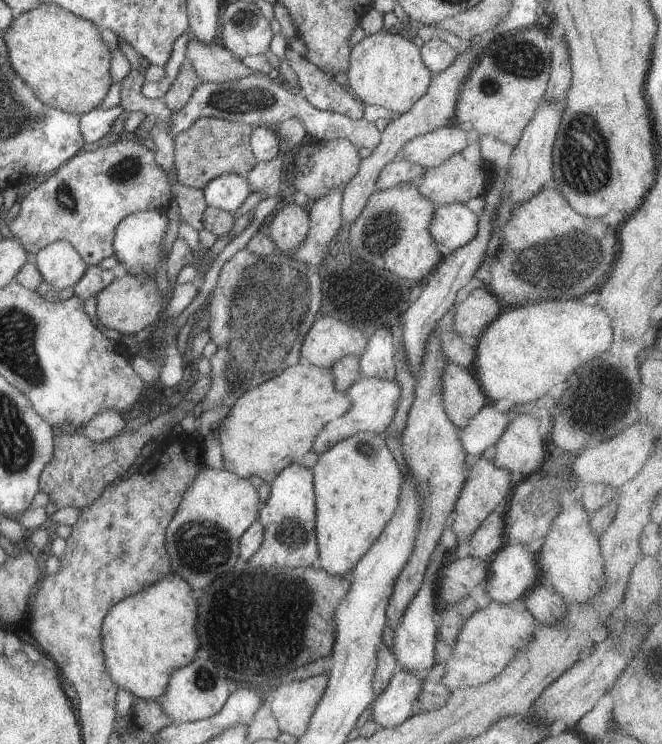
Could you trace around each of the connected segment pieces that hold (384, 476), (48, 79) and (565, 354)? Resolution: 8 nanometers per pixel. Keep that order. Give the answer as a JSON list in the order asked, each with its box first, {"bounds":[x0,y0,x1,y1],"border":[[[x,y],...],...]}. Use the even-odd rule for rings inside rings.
[{"bounds":[311,432,403,577],"border":[[[359,432],[338,442],[319,456],[311,470],[314,474],[315,536],[319,546],[320,566],[329,575],[342,577],[347,571],[356,568],[356,564],[372,548],[372,544],[376,544],[382,530],[394,516],[400,500],[403,474],[386,445],[384,434],[371,432]]]},{"bounds":[3,4,114,115],"border":[[[43,4],[14,17],[10,28],[3,33],[3,36],[8,46],[8,58],[14,72],[36,92],[36,96],[44,104],[52,108],[60,108],[64,112],[83,115],[97,109],[106,98],[110,86],[114,84],[110,72],[110,47],[102,40],[100,33],[96,25],[89,20],[84,20],[60,6]]]},{"bounds":[472,299,612,406],"border":[[[581,299],[537,301],[522,308],[504,310],[484,329],[474,345],[476,358],[472,371],[491,400],[489,403],[509,406],[526,402],[532,404],[550,392],[557,392],[580,364],[592,360],[594,356],[605,356],[602,352],[610,350],[612,340],[610,317],[598,305],[585,305]]]}]

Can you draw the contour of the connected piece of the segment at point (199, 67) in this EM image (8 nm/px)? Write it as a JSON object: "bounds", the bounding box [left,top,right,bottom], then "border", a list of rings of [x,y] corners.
{"bounds":[185,37,256,83],"border":[[[195,37],[190,38],[188,42],[185,60],[202,83],[222,83],[256,74],[256,71],[244,66],[241,59],[234,56],[226,47],[215,42],[204,44]]]}

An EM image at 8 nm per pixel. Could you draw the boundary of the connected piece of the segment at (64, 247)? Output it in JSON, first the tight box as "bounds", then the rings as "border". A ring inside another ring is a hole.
{"bounds":[32,240,88,290],"border":[[[65,240],[48,243],[32,257],[43,280],[58,290],[73,287],[86,274],[88,265]]]}

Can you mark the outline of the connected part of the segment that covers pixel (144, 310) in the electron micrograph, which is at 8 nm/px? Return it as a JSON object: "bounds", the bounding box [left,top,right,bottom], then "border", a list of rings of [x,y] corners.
{"bounds":[96,274,164,335],"border":[[[123,274],[96,295],[99,324],[117,330],[121,335],[153,330],[152,326],[164,310],[164,297],[158,292],[158,283],[146,274]]]}

